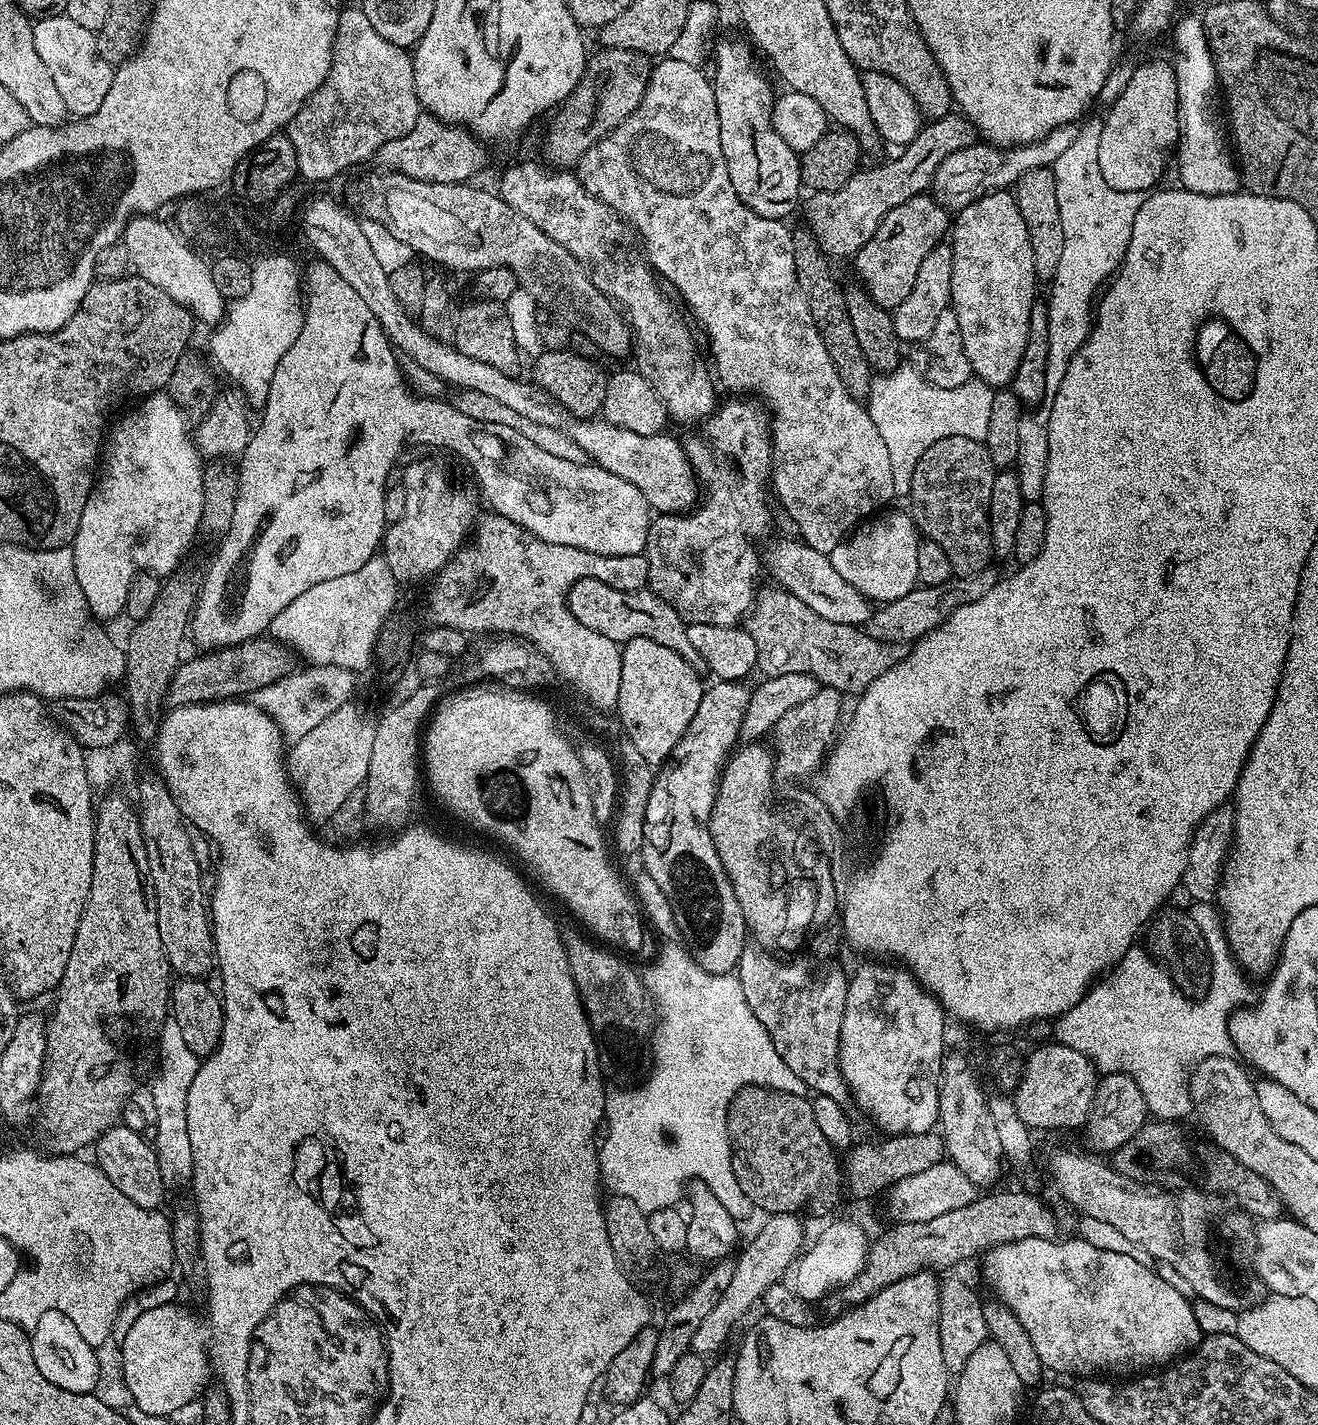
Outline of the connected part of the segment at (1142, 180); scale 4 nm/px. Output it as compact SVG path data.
M1164 60L1137 63L1126 90L1118 94L1107 112L1108 116L1103 117L1102 134L1098 138L1098 170L1102 170L1106 186L1123 192L1147 193L1149 189L1155 189L1164 167L1167 164L1169 167L1170 157L1180 138L1175 67Z

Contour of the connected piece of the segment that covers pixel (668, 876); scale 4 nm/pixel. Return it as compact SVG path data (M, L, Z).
M716 680L705 687L702 702L698 702L698 710L694 713L694 722L690 722L686 734L678 742L667 763L655 773L650 802L646 802L642 849L645 870L650 872L672 903L680 933L683 939L689 940L687 943L690 945L692 957L698 962L698 966L702 966L702 970L710 974L735 973L749 935L749 930L744 925L742 906L738 906L734 886L728 881L726 870L718 858L718 850L714 850L714 838L708 829L708 815L714 806L720 774L742 736L746 706L752 697L749 685L746 685L747 683L739 680Z

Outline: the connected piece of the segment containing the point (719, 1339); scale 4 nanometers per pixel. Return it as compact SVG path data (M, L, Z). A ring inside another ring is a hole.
M778 1213L767 1217L768 1221L757 1230L756 1237L745 1246L744 1253L735 1257L734 1278L730 1278L726 1294L718 1298L718 1306L714 1306L714 1310L710 1310L709 1316L703 1320L702 1326L694 1330L691 1351L705 1358L719 1353L723 1349L720 1347L727 1342L732 1327L743 1318L744 1312L750 1311L754 1306L756 1308L766 1290L783 1281L784 1275L786 1277L789 1275L790 1269L796 1264L806 1244L804 1224L799 1218L799 1215L793 1213Z

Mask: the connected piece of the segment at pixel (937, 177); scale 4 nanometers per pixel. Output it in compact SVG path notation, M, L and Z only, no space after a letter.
M1063 124L1029 144L967 144L964 148L954 150L954 154L950 154L938 166L930 185L930 195L948 209L949 213L958 214L966 206L970 206L970 202L986 194L1011 189L1018 182L1018 178L1022 178L1022 174L1027 174L1030 170L1051 168L1054 162L1058 162L1059 156L1073 145L1077 131L1076 124Z

